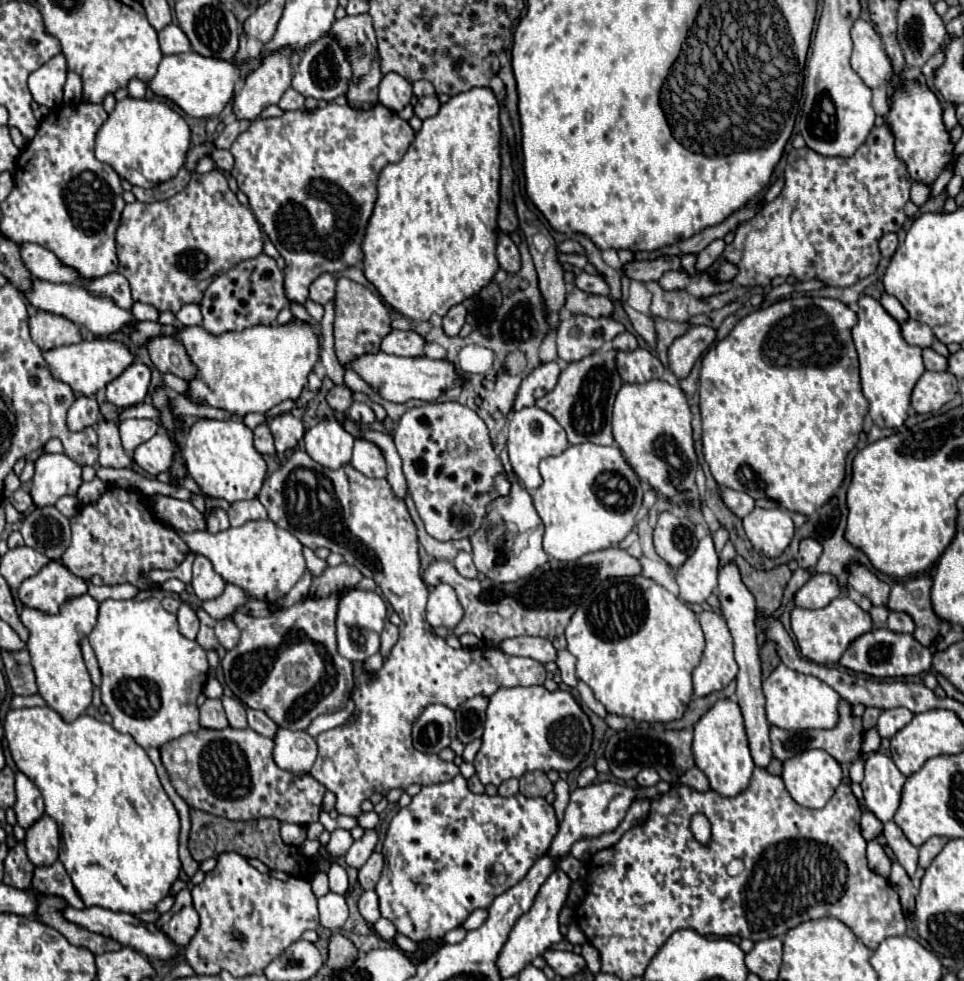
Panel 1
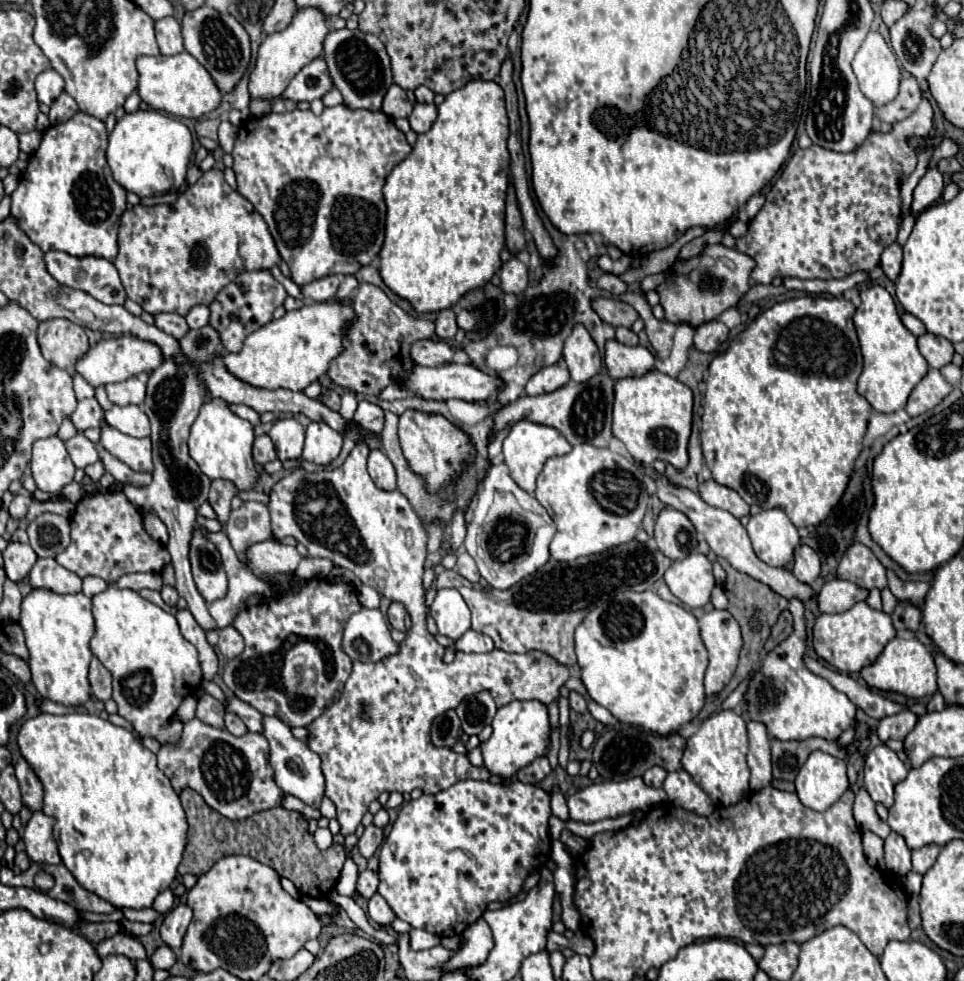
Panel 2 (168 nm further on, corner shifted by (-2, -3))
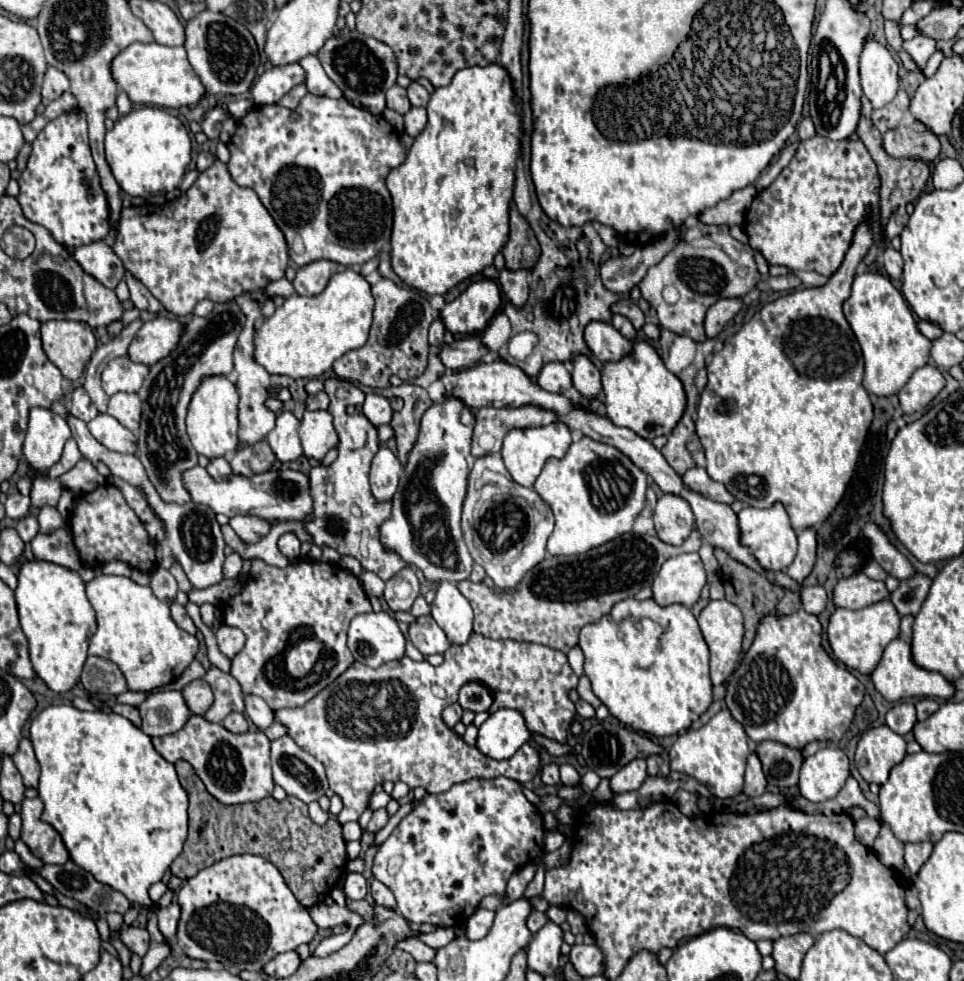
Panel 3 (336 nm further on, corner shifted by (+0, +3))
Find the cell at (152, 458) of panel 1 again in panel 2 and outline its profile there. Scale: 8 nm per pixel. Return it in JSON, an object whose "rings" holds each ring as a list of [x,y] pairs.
{"rings":[[[104,423],[100,445],[138,473],[152,473],[152,469],[154,469],[152,443],[148,437],[144,437],[144,439],[128,437],[128,435],[120,433],[118,429],[112,429],[110,425]]]}

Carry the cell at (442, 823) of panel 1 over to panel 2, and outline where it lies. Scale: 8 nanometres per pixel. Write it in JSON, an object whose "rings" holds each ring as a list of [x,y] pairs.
{"rings":[[[466,779],[466,781],[458,781],[456,785],[452,785],[446,791],[438,791],[434,795],[424,793],[420,799],[406,803],[400,813],[398,819],[392,825],[390,835],[386,837],[382,849],[380,849],[380,885],[378,885],[378,893],[386,899],[386,903],[390,905],[390,909],[396,913],[398,919],[410,923],[414,929],[424,929],[428,933],[434,933],[438,937],[452,937],[452,935],[460,935],[468,925],[472,925],[476,919],[482,917],[482,913],[486,911],[486,905],[490,901],[510,901],[512,897],[516,897],[522,891],[522,885],[526,881],[526,877],[538,869],[542,869],[548,859],[550,859],[550,833],[548,833],[548,819],[550,819],[550,795],[536,787],[536,785],[526,785],[520,781],[514,781],[510,787],[504,785],[492,785],[488,781],[476,781],[476,779]]]}

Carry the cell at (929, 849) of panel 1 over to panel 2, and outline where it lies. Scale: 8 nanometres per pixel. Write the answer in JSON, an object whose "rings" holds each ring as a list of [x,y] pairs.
{"rings":[[[932,843],[932,845],[926,845],[926,847],[922,847],[922,849],[912,851],[912,865],[914,865],[914,871],[924,875],[924,873],[934,865],[938,853],[940,853],[940,845],[934,845],[934,843]]]}

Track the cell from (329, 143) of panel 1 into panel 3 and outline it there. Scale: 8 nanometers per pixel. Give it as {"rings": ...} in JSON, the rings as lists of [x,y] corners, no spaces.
{"rings":[[[306,93],[296,111],[280,105],[254,107],[240,121],[228,149],[232,153],[228,169],[240,187],[252,187],[270,211],[288,241],[290,259],[302,267],[318,259],[342,263],[346,267],[364,265],[376,257],[392,235],[392,199],[386,189],[386,175],[404,163],[406,151],[394,127],[362,107],[354,107],[344,97],[330,99]]]}

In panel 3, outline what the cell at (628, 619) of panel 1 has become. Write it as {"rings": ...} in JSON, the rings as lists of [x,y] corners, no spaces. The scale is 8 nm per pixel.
{"rings":[[[624,599],[604,615],[598,623],[586,625],[580,631],[580,643],[586,663],[584,675],[590,679],[596,697],[608,707],[608,711],[624,725],[636,731],[644,731],[654,737],[674,735],[688,729],[712,703],[712,681],[708,675],[708,645],[690,609],[682,605],[660,607],[652,599],[636,603]]]}

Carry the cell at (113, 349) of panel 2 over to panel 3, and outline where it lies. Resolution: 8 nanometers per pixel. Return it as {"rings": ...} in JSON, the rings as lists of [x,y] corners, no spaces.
{"rings":[[[156,317],[142,325],[134,343],[130,343],[128,357],[136,363],[154,365],[156,361],[168,357],[180,343],[184,325],[178,319]]]}

